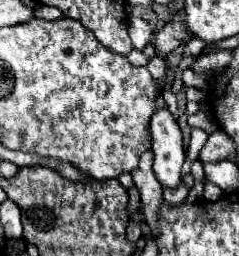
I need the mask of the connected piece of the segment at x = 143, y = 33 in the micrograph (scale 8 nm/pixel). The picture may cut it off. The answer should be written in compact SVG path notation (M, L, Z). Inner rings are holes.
M131 17L129 19L129 35L131 35L135 49L141 51L149 43L151 31L153 31L153 27L147 19L143 19L143 17Z

